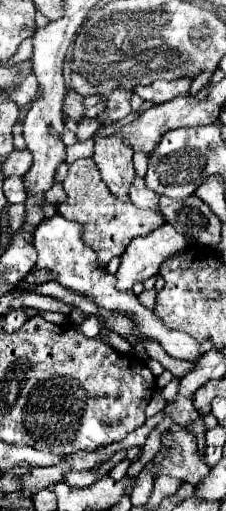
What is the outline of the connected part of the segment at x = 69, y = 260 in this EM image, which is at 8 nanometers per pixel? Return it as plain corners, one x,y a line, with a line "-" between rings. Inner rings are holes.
55,214
49,220
43,220
33,234
33,244
35,244
35,250
37,250
35,270
47,270
51,274
51,280
63,284
71,292
77,292
81,296
91,298
99,308
127,316
133,322
137,336
141,336
145,340
157,340
169,356
197,364
197,360
203,356
199,352
197,340
193,340
193,336
187,336
181,330
171,330
165,322
161,322
161,318
155,316
153,310
145,308
131,290
129,292
117,290
115,288
115,276
107,274
103,268
97,268
97,262
95,262
97,256
89,246
83,244
81,230
83,230
83,226
79,226
77,222
65,220
59,214

